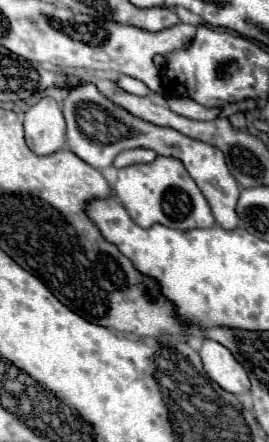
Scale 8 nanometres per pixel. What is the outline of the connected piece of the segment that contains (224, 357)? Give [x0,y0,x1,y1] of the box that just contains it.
[199,339,249,395]

